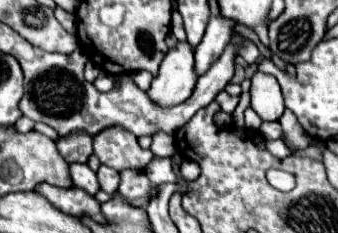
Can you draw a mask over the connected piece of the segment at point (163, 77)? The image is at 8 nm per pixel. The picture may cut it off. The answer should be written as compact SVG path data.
M178 42L178 46L164 56L158 76L154 76L146 94L160 108L172 108L190 98L194 86L194 50L188 42Z

